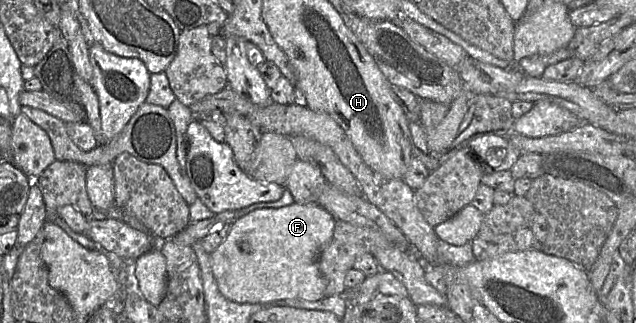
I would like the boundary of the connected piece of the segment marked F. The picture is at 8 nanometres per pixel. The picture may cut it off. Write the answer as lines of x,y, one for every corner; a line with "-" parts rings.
314,202
259,209
245,215
231,225
226,239
211,254
220,292
230,301
253,304
324,298
326,281
319,269
319,258
333,237
335,225
334,216

